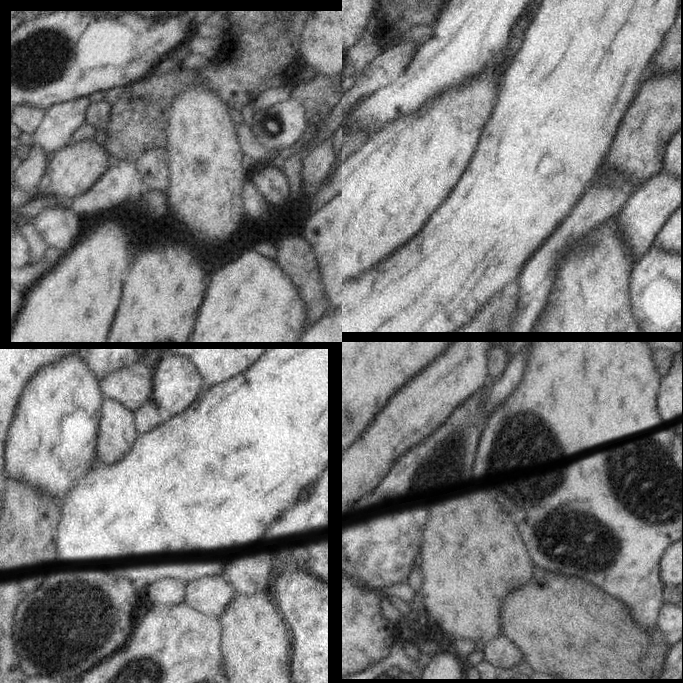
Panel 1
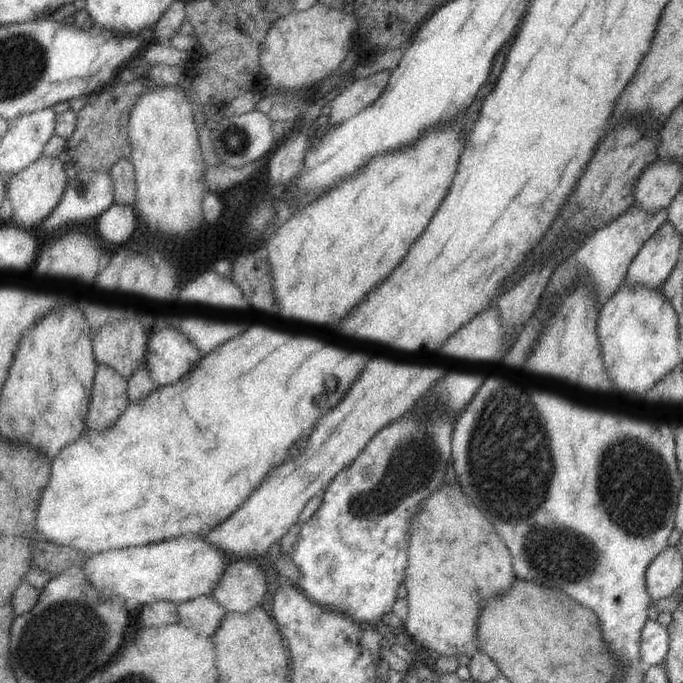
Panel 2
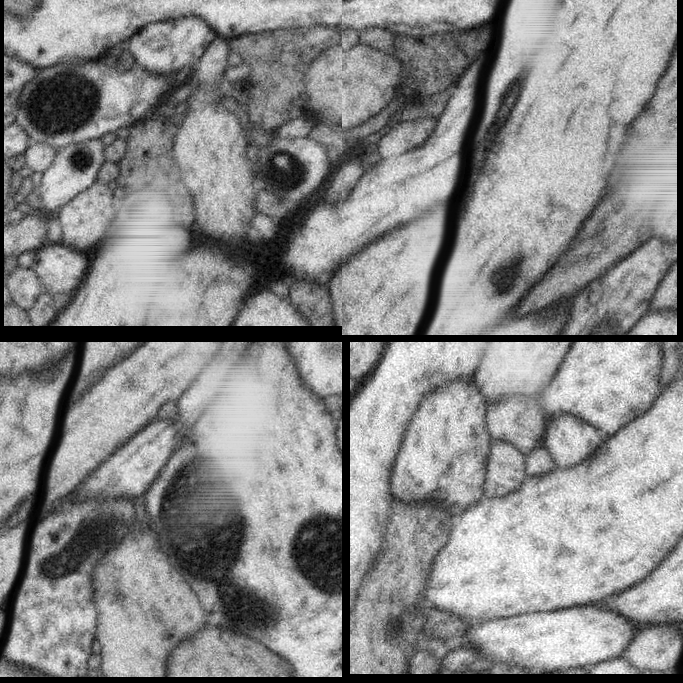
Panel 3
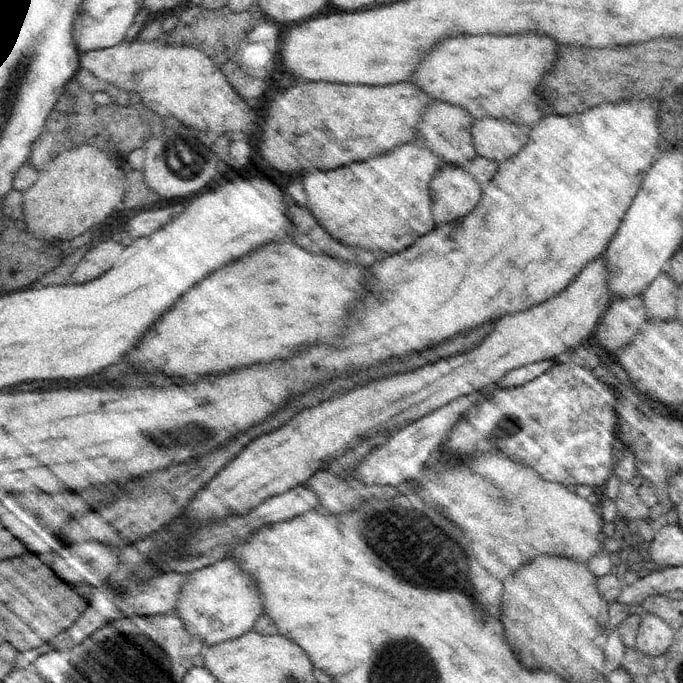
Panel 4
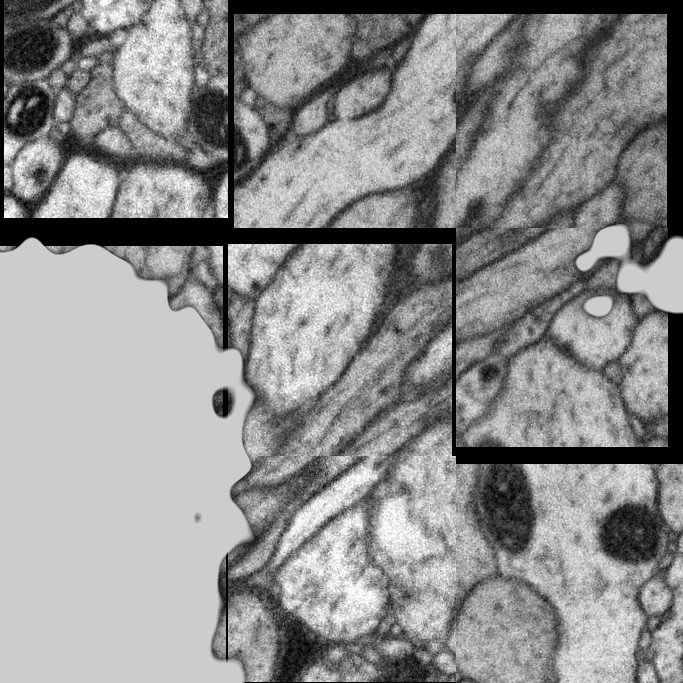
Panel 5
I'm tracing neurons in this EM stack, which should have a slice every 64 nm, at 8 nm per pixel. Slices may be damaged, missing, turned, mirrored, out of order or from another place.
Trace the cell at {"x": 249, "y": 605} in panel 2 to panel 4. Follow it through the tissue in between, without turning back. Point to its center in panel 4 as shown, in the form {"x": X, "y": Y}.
{"x": 623, "y": 320}

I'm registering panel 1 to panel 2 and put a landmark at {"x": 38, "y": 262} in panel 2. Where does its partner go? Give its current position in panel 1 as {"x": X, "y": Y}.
{"x": 76, "y": 236}

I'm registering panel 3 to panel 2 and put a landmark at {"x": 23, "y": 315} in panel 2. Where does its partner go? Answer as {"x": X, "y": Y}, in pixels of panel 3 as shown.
{"x": 419, "y": 400}

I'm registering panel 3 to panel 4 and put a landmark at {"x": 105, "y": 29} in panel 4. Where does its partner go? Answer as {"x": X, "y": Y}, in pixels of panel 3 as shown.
{"x": 180, "y": 54}

